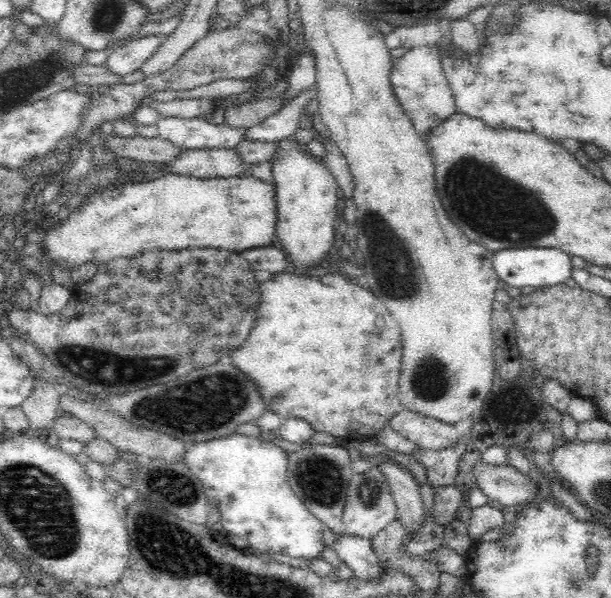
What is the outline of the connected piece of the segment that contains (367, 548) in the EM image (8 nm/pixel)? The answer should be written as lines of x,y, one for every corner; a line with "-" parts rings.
344,533
336,540
333,549
338,560
344,561
350,567
355,578
381,580
385,567
380,563
371,540

